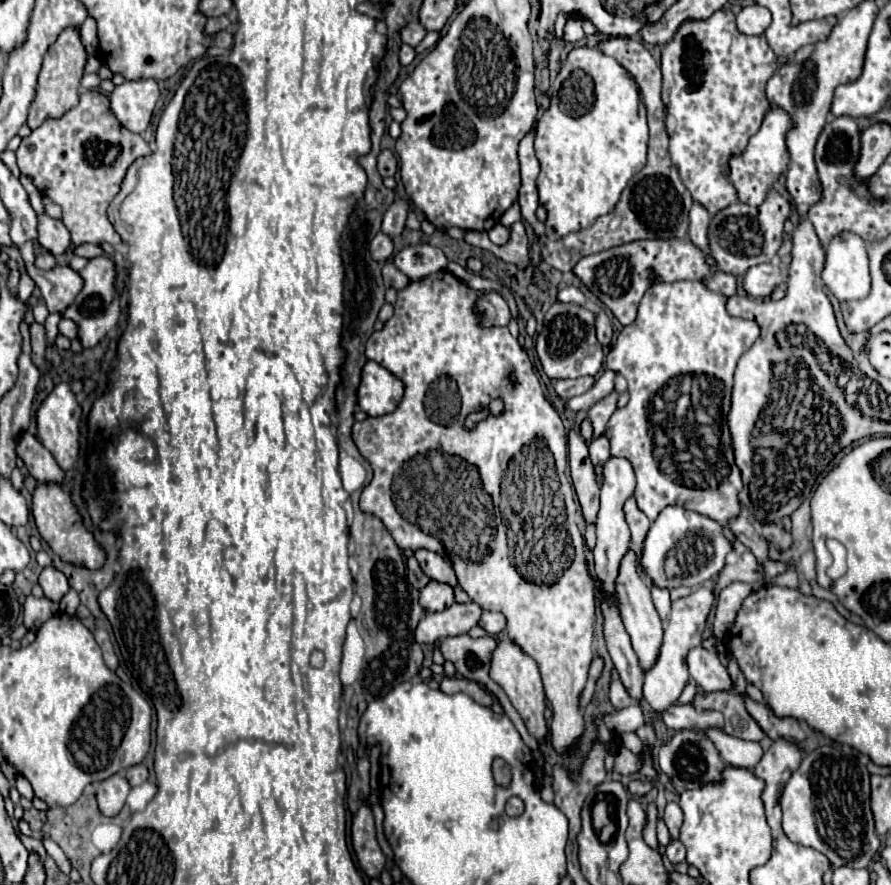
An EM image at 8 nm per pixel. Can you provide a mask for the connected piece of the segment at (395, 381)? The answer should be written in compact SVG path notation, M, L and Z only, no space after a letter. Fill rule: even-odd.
M367 362L361 372L359 408L369 416L383 416L395 410L403 400L403 382L377 362Z

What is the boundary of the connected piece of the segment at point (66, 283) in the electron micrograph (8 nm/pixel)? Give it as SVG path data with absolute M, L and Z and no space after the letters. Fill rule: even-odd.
M25 244L21 248L25 270L29 278L37 284L41 290L41 296L49 308L49 312L63 312L75 296L81 292L83 280L77 272L73 272L69 266L55 266L51 270L37 270L33 264L33 246Z

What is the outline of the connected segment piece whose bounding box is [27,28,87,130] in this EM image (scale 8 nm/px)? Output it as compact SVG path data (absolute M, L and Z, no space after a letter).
M67 28L65 32L61 32L57 42L47 50L47 54L43 58L37 94L35 94L35 100L33 100L33 104L29 108L29 116L27 116L27 126L31 130L39 128L47 118L61 118L67 110L71 110L79 102L77 88L79 88L79 82L83 76L85 58L87 58L87 54L85 54L85 48L79 40L79 30Z

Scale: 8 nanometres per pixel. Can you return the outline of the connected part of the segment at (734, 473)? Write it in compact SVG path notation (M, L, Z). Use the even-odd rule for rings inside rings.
M671 282L671 284L653 284L641 304L639 304L639 314L635 318L633 324L625 326L617 340L615 346L611 344L609 354L607 354L607 368L621 374L627 382L629 382L629 404L623 410L617 410L609 424L607 424L607 438L611 442L611 456L615 458L627 458L635 470L637 476L637 488L635 488L635 500L637 506L647 514L649 520L655 520L659 516L659 512L667 506L667 504L679 504L685 506L689 510L695 510L719 524L727 524L727 520L735 518L741 510L737 494L743 488L741 482L741 474L739 468L733 464L733 450L731 450L731 435L727 426L726 416L731 407L731 394L734 381L734 372L743 352L747 352L753 342L759 338L761 330L759 324L753 320L745 320L745 318L735 318L731 314L727 314L727 296L709 290L703 282ZM685 374L709 374L715 376L717 380L723 382L723 413L726 413L722 418L720 415L720 440L717 440L711 446L699 450L699 462L689 462L691 458L683 458L687 462L677 462L677 456L681 458L681 454L657 454L655 446L653 446L653 438L649 434L647 428L647 420L645 420L645 412L649 406L649 400L675 376L685 376Z

